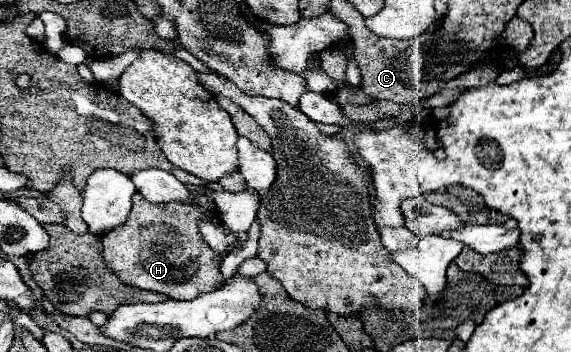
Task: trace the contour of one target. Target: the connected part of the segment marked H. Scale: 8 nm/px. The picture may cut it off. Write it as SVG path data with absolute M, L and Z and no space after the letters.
M135 193L133 195L133 209L131 209L127 221L103 237L105 265L117 277L121 277L121 281L125 281L125 285L163 293L175 301L179 301L179 299L191 301L191 299L199 297L201 293L213 291L221 283L221 271L219 271L219 265L215 263L215 257L217 257L215 251L209 249L209 245L203 241L203 237L199 233L197 219L199 219L199 211L191 203L179 203L179 201L149 203L139 193Z

